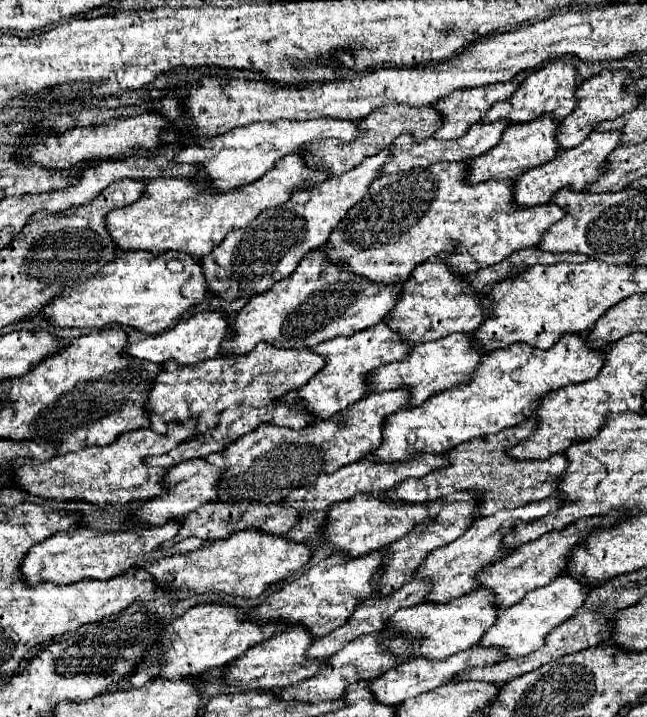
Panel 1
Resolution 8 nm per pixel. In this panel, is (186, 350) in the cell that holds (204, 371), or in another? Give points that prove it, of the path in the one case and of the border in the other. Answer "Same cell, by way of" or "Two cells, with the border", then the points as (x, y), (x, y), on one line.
Two cells, with the border (162, 365), (169, 360), (174, 360), (181, 366), (198, 364), (220, 355)

